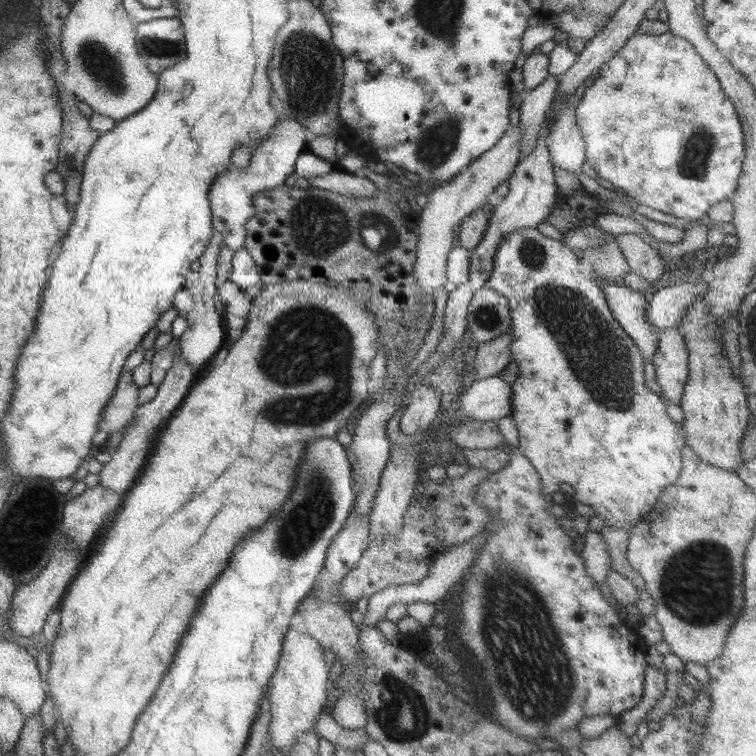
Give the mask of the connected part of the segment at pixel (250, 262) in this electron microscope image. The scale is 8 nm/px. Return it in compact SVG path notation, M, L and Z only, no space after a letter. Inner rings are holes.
M242 247L233 253L231 260L232 272L229 278L237 287L250 290L251 295L255 295L259 291L263 282L259 275L254 257Z

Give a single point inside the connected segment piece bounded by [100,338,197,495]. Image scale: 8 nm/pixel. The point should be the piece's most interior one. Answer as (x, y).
(129, 460)

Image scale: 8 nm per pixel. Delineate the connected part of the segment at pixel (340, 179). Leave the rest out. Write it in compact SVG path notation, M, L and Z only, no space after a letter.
M339 168L316 178L308 178L308 181L312 187L328 190L336 194L355 196L360 199L363 196L370 198L379 191L374 182L367 177L359 173L343 172Z

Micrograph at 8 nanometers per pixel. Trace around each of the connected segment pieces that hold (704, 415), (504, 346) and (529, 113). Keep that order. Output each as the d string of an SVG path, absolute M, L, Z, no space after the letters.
M707 292L700 293L691 303L687 304L678 324L678 333L682 335L686 349L688 349L689 377L685 386L680 407L684 413L682 425L687 438L687 445L703 458L708 464L728 470L736 474L736 468L742 464L741 442L748 427L751 414L747 406L747 393L741 381L734 376L731 363L727 356L722 356L720 344L714 340L712 330L708 328L711 318L709 317L709 304L707 303Z
M506 333L486 344L479 344L474 360L474 380L499 376L511 362L510 333Z
M549 74L540 86L527 91L519 98L522 101L519 108L519 124L522 127L519 140L519 161L523 160L537 145L542 125L544 125L544 120L547 120L547 112L549 112L557 94L557 87L559 86L558 78L558 76Z

